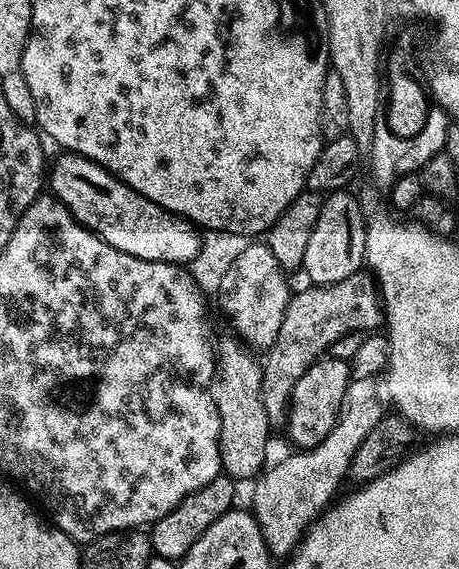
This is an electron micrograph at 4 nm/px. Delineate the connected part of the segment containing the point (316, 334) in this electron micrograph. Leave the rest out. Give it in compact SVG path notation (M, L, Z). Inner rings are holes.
M358 272L347 276L347 280L339 280L330 286L310 285L309 290L301 290L292 295L287 304L287 312L283 316L283 324L279 324L279 336L275 336L275 344L270 346L263 358L261 368L261 395L263 408L267 408L270 423L284 423L289 408L289 397L293 394L295 384L311 368L318 358L322 357L344 334L350 332L373 332L383 322L383 299L379 287L369 272Z

